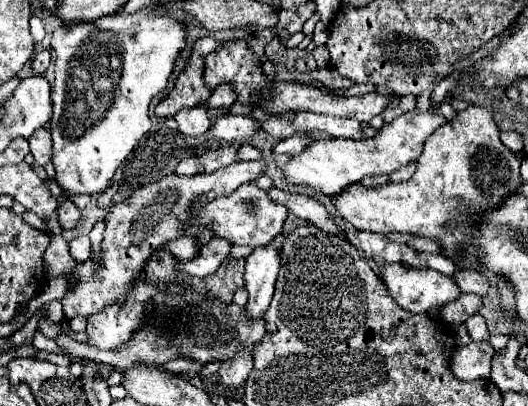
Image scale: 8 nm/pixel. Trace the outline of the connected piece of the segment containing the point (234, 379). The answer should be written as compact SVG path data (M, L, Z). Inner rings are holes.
M241 347L239 355L235 359L221 365L221 369L217 373L221 385L225 385L225 387L241 387L241 385L245 385L249 373L251 373L251 367L253 367L251 361L253 359L249 357L249 349Z

